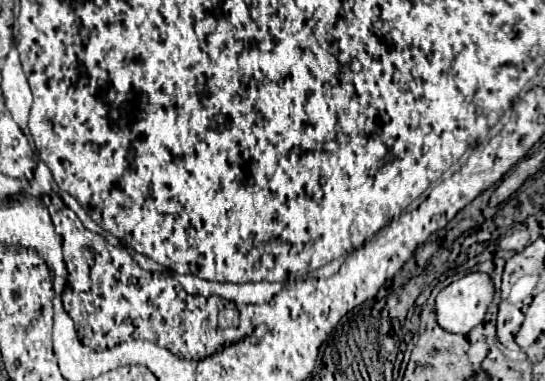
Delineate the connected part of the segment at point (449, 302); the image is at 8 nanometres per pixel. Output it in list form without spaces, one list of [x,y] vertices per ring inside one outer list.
[[[471,272],[463,278],[455,280],[453,284],[449,284],[447,288],[443,288],[437,294],[437,300],[435,300],[437,322],[447,332],[467,334],[471,328],[475,328],[485,318],[485,312],[487,312],[491,300],[493,300],[493,282],[491,282],[491,278],[487,274],[481,274],[481,272]]]

